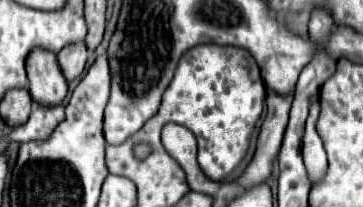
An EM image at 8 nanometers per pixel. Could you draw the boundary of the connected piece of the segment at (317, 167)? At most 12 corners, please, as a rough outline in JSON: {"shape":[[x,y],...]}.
{"shape":[[319,99],[311,105],[303,147],[303,161],[311,181],[327,169],[323,141],[315,131]]}

